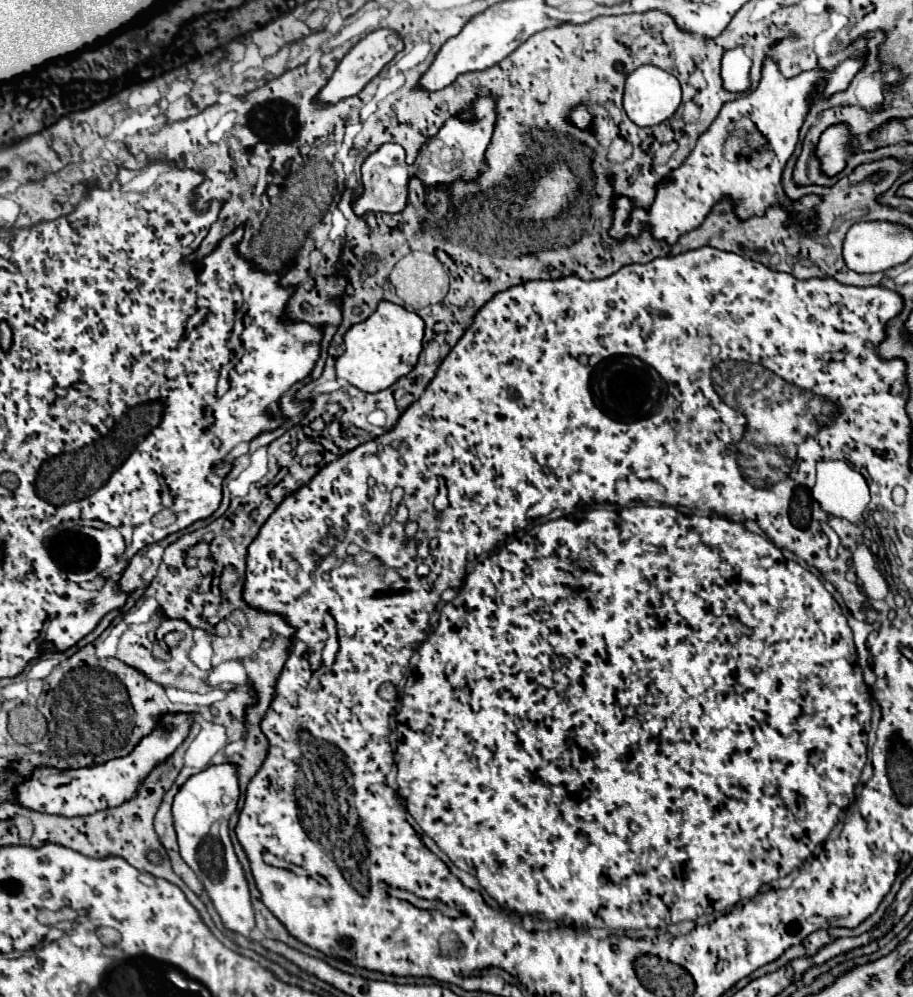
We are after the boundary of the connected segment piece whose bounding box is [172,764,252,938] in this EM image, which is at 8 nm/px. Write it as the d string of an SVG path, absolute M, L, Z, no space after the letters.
M232 764L208 766L204 772L198 772L192 778L188 778L188 782L180 788L180 792L174 798L172 814L180 844L180 856L204 884L206 894L210 896L214 908L218 910L224 928L250 938L252 902L248 882L244 878L242 866L234 854L228 834L228 820L236 810L238 798L240 790L236 768Z

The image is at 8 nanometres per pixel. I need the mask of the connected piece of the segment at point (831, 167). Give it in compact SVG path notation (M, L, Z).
M844 124L832 126L820 136L816 152L818 152L818 158L822 160L822 170L828 176L834 176L844 168L846 164L844 160L848 154L846 142L848 142L848 130Z

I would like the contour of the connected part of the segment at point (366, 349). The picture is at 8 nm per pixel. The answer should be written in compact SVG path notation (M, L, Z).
M382 300L376 312L344 334L344 354L336 360L336 376L362 392L380 392L410 374L418 362L424 340L424 320L404 306Z

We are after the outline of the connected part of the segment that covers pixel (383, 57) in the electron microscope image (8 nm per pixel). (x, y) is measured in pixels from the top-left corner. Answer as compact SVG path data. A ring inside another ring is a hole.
M380 28L370 32L366 38L362 38L346 56L344 60L338 64L336 72L332 74L332 78L328 80L328 84L322 88L322 92L318 94L318 102L320 104L334 104L338 100L344 100L348 96L358 94L372 78L376 78L380 74L380 70L392 62L392 58L404 50L404 42L400 38L400 34L396 34L390 28Z

